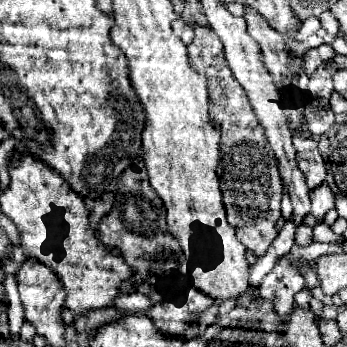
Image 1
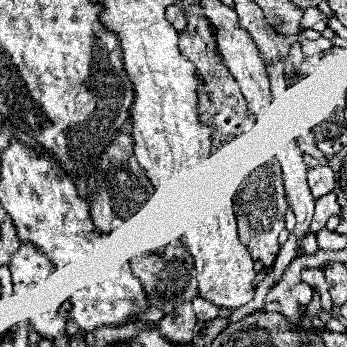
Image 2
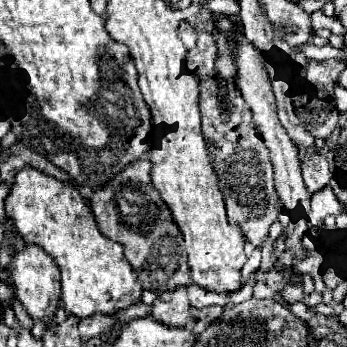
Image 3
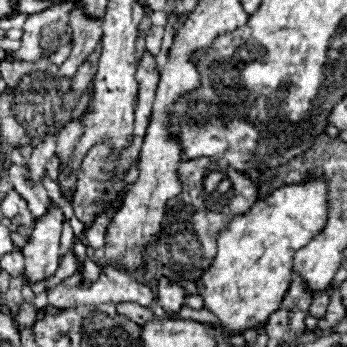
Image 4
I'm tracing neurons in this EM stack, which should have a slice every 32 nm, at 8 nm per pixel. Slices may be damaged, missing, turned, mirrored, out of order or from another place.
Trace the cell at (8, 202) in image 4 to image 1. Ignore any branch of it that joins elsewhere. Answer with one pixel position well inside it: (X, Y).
(323, 201)

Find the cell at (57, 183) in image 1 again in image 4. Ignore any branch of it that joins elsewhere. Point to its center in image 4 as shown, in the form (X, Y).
(253, 269)

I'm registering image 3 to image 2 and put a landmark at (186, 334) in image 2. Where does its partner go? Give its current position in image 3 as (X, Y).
(178, 322)

